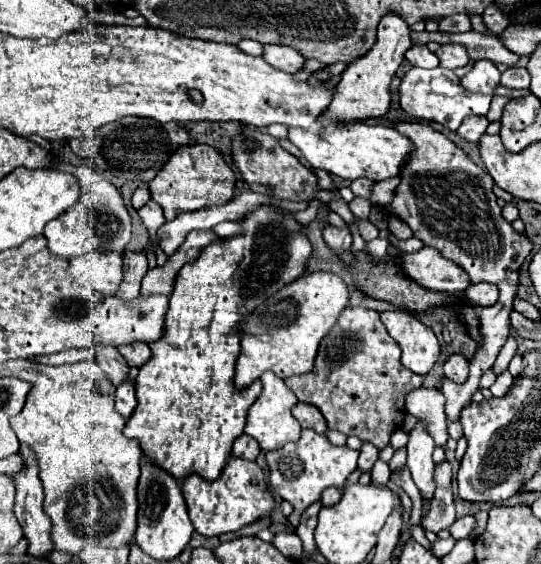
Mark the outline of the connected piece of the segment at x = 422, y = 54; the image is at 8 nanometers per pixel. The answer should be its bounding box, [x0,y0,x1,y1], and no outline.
[405,45,439,69]

